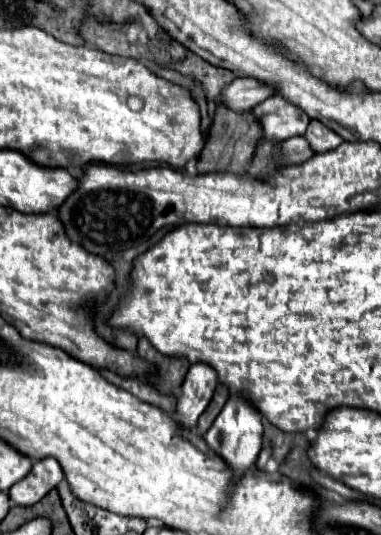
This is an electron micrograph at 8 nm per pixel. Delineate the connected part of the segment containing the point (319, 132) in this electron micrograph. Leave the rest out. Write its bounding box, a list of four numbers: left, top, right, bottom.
[304,120,342,152]

